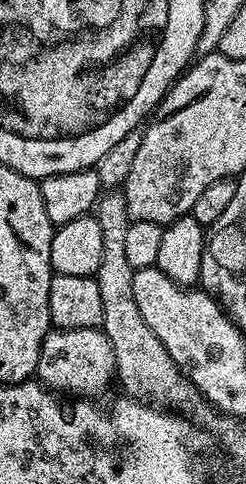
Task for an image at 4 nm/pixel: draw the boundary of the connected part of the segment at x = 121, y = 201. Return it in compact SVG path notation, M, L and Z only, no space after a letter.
M111 189L100 194L93 216L101 227L102 236L101 263L93 277L101 289L101 329L107 334L115 350L117 383L127 390L124 392L128 396L152 405L162 405L191 417L194 411L205 407L205 400L199 390L181 374L173 357L169 357L165 345L161 345L157 333L153 333L149 325L145 325L145 317L141 317L141 309L137 309L137 300L133 298L135 268L129 265L125 257L125 237L133 220L127 212L127 202L122 190Z

